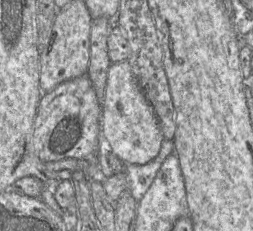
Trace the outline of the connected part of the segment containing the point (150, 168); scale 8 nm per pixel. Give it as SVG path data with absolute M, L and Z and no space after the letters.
M164 139L158 155L144 165L124 164L124 173L127 179L127 190L139 202L151 186L163 161L174 153L174 141Z

